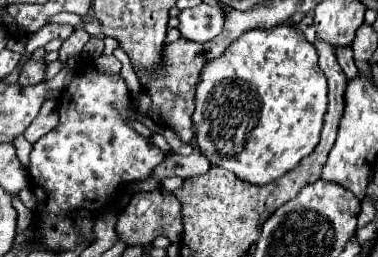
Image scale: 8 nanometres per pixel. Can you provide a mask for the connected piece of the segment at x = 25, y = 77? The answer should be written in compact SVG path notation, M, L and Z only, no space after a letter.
M39 47L39 49L33 51L31 59L25 61L25 65L23 65L21 73L19 73L19 81L17 81L19 85L23 85L23 87L25 85L35 85L35 83L39 83L45 77L47 65L43 63L43 55L45 55L43 47Z

